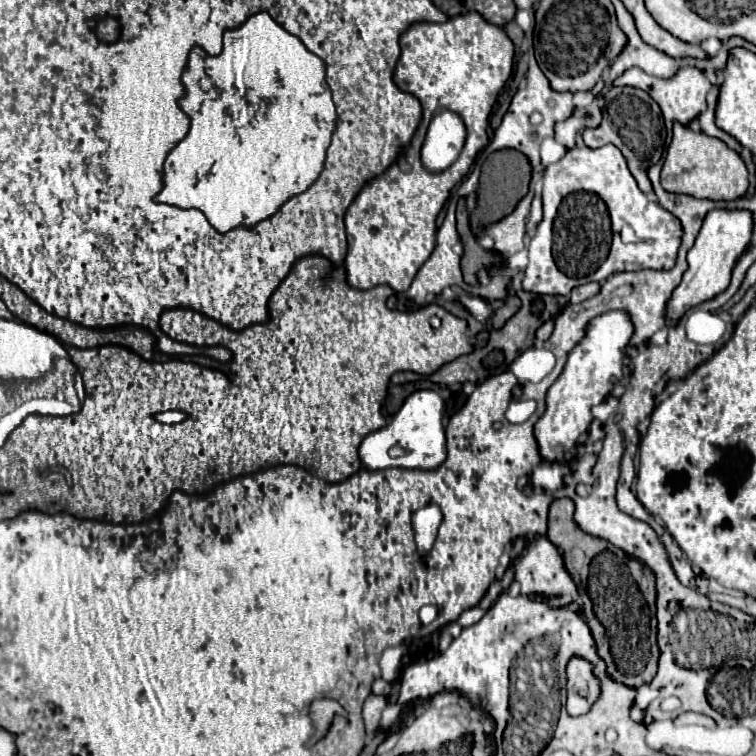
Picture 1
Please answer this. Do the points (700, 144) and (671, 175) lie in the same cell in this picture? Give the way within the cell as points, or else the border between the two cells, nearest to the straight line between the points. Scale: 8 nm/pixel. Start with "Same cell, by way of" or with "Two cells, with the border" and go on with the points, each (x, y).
Same cell, by way of (672, 163)

